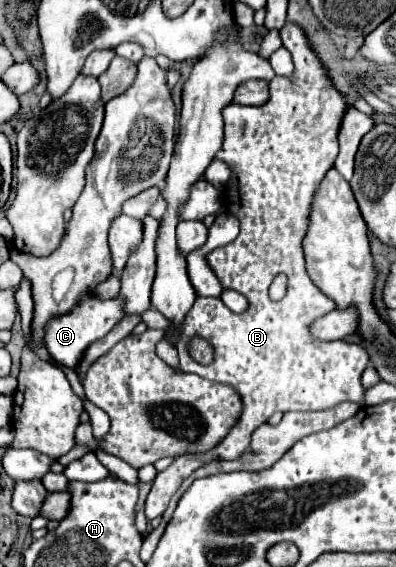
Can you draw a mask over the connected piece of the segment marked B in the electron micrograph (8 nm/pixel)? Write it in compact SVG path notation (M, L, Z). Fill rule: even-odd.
M285 24L283 30L281 30L281 40L283 40L283 46L285 46L285 48L291 52L291 56L293 56L293 64L295 64L293 76L291 76L291 78L273 78L273 80L269 82L269 100L267 100L267 104L263 104L263 106L259 106L259 108L247 108L247 106L241 106L241 104L229 104L229 106L223 108L225 140L223 140L221 150L219 150L217 156L215 156L217 160L225 162L225 164L229 166L229 170L231 170L231 178L229 178L229 182L227 182L227 186L225 186L225 190L223 190L223 198L221 198L221 200L223 200L225 210L231 212L231 214L235 214L235 216L239 218L239 222L241 222L241 232L239 232L239 236L237 236L231 244L221 246L221 248L215 248L215 250L209 252L205 258L207 258L207 264L211 266L211 270L215 272L215 276L219 278L221 286L241 292L241 294L249 300L249 308L247 308L243 314L235 314L235 312L231 312L219 298L197 298L195 304L193 304L193 308L189 310L189 318L183 322L183 340L179 340L179 344L177 344L179 360L181 360L181 372L193 372L193 374L197 374L197 376L201 376L201 378L205 378L205 380L221 382L221 384L227 384L227 386L235 388L235 392L237 392L237 394L241 396L241 400L243 400L243 412L241 412L239 422L231 428L231 432L229 432L215 448L211 448L209 452L203 452L203 454L183 454L183 456L177 456L177 458L173 460L173 464L171 464L167 470L163 470L163 472L157 474L157 478L155 478L155 482L153 482L153 488L151 488L151 492L149 492L149 496L147 496L147 502L145 502L145 516L147 516L147 520L153 520L155 516L159 516L159 514L165 512L165 508L167 508L171 496L177 492L177 488L181 486L181 482L183 482L187 476L191 476L191 472L195 472L195 470L201 468L203 464L209 464L211 460L219 460L219 458L221 458L221 460L235 460L237 456L241 456L243 450L249 448L249 438L251 438L253 430L255 430L257 426L265 424L275 412L287 412L287 410L327 410L327 408L331 408L331 406L335 406L335 404L339 404L339 402L345 402L345 400L351 400L351 402L363 406L361 374L363 374L365 366L369 364L369 354L367 354L365 348L355 346L355 344L351 344L351 342L343 342L343 340L321 342L321 340L315 340L315 338L311 336L311 324L313 324L319 316L325 316L327 312L335 310L335 302L333 302L329 296L325 296L325 294L311 282L311 278L307 276L307 272L305 272L303 248L301 248L301 240L303 240L305 228L307 228L307 216L309 216L311 196L313 196L315 188L319 186L319 182L323 180L325 172L327 172L327 170L333 166L333 162L335 162L335 156L337 156L337 132L339 132L339 124L341 124L341 120L343 120L343 112L347 110L347 104L345 104L345 98L331 86L329 78L325 76L325 70L323 70L321 62L317 60L317 56L313 54L313 50L307 46L307 38L305 38L305 34L303 34L303 30L301 30L299 26L295 26L295 24ZM281 272L287 274L287 278L289 278L289 282L287 282L287 296L285 296L281 302L273 302L273 300L269 298L267 290L269 290L271 280L273 280L277 274L281 274ZM195 336L207 340L207 342L213 346L215 358L213 358L211 364L199 364L199 362L195 362L195 360L191 358L191 354L189 354L189 342L191 342Z

